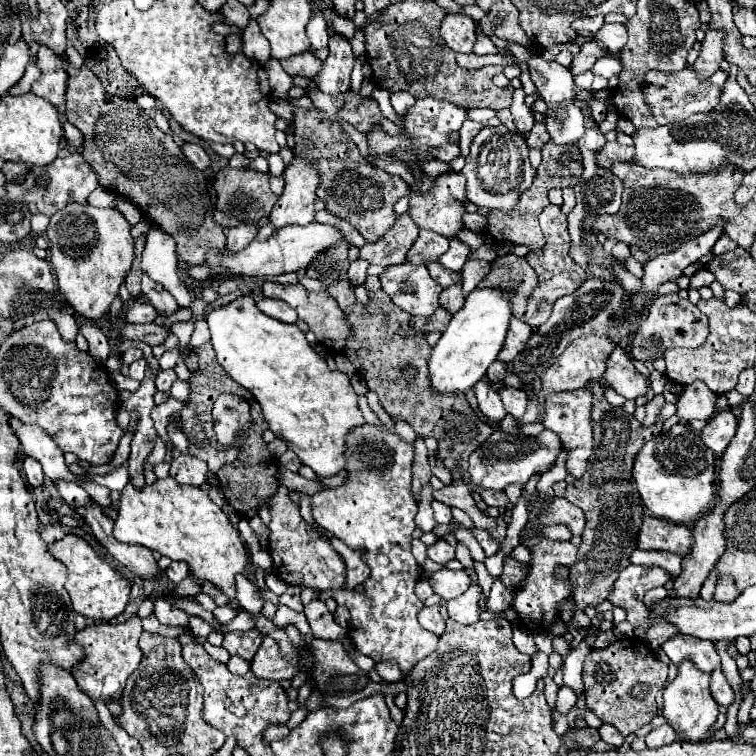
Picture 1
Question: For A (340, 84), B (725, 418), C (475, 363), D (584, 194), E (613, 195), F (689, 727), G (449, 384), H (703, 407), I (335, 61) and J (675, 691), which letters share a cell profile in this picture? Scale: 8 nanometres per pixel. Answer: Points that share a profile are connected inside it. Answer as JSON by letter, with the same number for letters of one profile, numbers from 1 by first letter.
{"A":1,"B":2,"C":3,"D":4,"E":4,"F":5,"G":3,"H":6,"I":1,"J":5}

